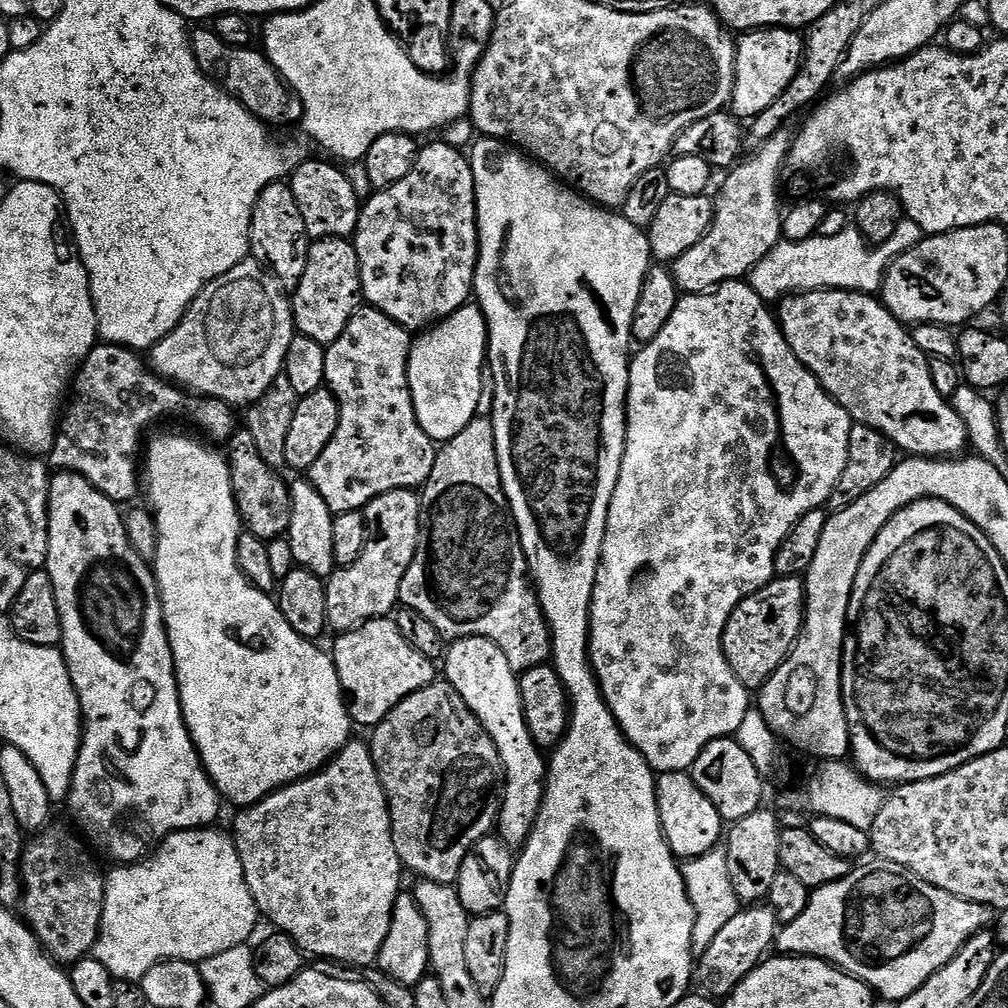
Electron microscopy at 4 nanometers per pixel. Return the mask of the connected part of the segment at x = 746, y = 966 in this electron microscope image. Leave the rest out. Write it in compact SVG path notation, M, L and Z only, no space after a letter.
M745 907L734 914L730 922L726 922L724 929L715 936L714 942L710 942L710 946L698 958L698 980L709 988L707 991L713 997L727 997L769 955L770 949L775 945L777 931L776 915L772 908Z

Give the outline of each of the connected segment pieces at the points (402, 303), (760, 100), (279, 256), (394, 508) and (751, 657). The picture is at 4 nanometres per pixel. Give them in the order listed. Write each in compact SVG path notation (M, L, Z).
M428 144L425 148L423 145L417 151L416 161L410 170L410 174L406 174L406 178L402 178L402 182L394 182L394 186L373 191L372 195L363 201L354 243L360 263L360 291L363 299L371 307L376 308L382 314L386 314L394 322L398 322L403 328L409 330L427 329L431 325L439 324L450 314L454 314L454 310L458 310L462 305L473 299L476 263L480 253L480 231L476 225L476 187L474 186L471 159L465 153L463 156L458 149L451 148L448 144Z
M757 28L736 40L736 81L732 86L731 115L751 121L784 92L796 76L804 54L804 41L799 31L791 28Z
M277 182L266 186L266 190L258 194L258 202L252 208L248 247L254 259L264 265L285 289L292 290L306 270L309 243L306 222L302 222L298 202L294 202L291 183Z
M399 488L382 494L362 511L369 538L362 554L348 568L337 567L326 580L328 627L336 634L349 632L367 620L387 617L400 604L400 587L420 541L420 496L413 489Z
M776 576L736 607L723 634L723 652L738 682L749 690L763 688L792 652L804 626L806 584L799 576Z

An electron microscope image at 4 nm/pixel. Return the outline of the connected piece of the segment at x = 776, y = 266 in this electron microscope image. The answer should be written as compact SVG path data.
M907 218L901 219L886 242L875 246L869 244L854 226L848 226L833 236L824 235L817 234L808 240L781 239L762 262L753 266L746 277L747 283L766 302L779 302L794 292L821 292L824 288L876 294L881 291L889 264L926 236L915 222Z

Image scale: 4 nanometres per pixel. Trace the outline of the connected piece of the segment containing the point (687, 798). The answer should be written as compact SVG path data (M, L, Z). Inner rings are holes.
M666 772L656 781L656 801L660 811L660 825L672 855L681 861L693 860L711 852L722 840L722 821L714 802L698 790L688 772Z

